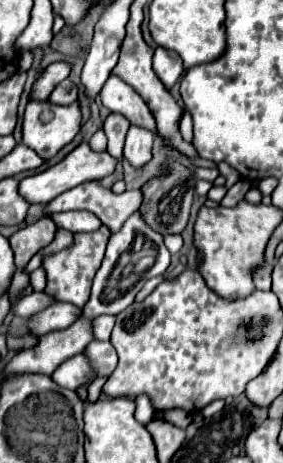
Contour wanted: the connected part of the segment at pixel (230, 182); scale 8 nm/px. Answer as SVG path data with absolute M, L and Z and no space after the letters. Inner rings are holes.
M225 162L218 164L220 174L225 177L227 189L232 187L240 179L239 173Z

